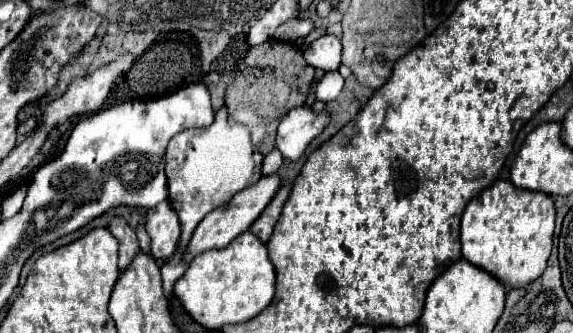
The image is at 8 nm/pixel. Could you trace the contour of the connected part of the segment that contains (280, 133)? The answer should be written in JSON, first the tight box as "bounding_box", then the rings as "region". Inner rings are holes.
{"bounding_box":[277,107,329,161],"region":[[[309,107],[291,109],[277,127],[277,149],[289,161],[299,159],[327,123],[329,117],[323,111],[313,113]]]}

